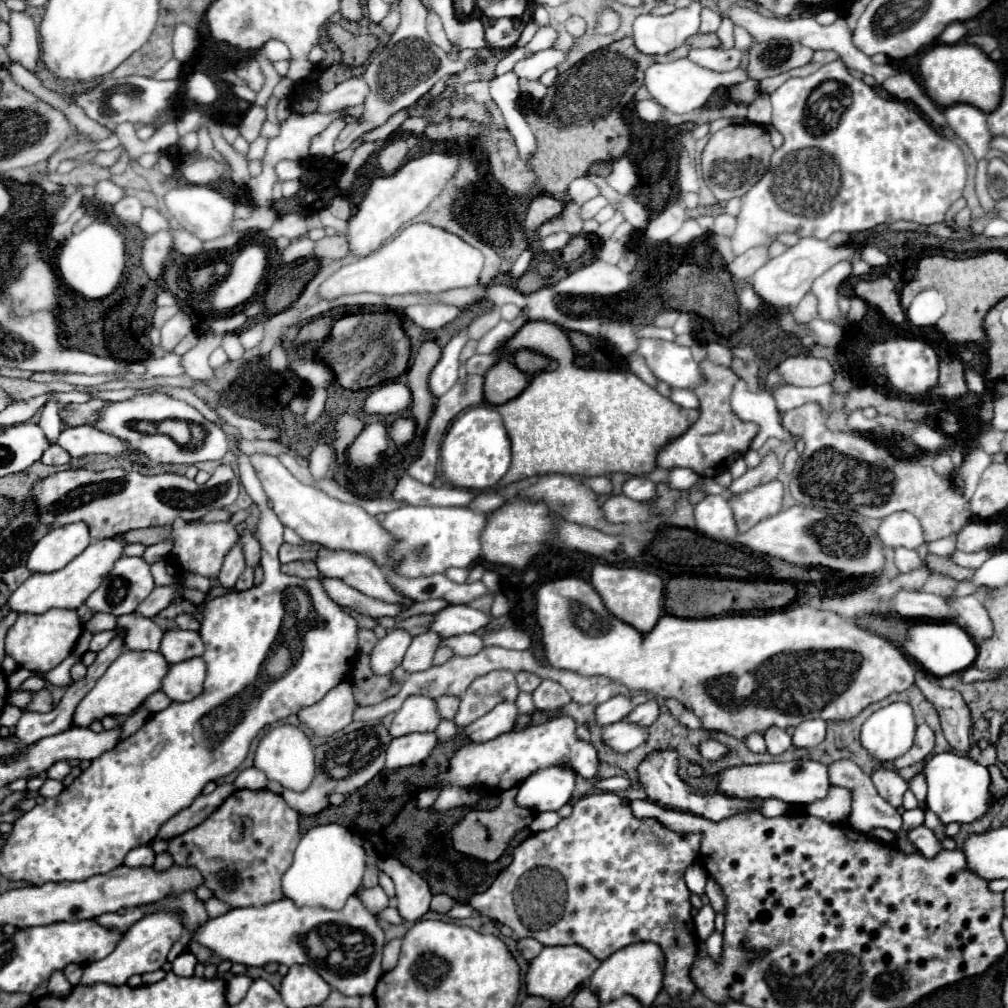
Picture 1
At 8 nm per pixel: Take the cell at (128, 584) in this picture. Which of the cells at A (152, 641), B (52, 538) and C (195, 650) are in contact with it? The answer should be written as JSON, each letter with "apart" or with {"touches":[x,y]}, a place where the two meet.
{"A":{"touches":[125,614]},"B":"apart","C":"apart"}

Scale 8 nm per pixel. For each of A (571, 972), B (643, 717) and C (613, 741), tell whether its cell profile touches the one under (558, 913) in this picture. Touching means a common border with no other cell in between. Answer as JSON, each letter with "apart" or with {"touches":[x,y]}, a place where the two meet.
{"A":{"touches":[577,945]},"B":"apart","C":"apart"}

